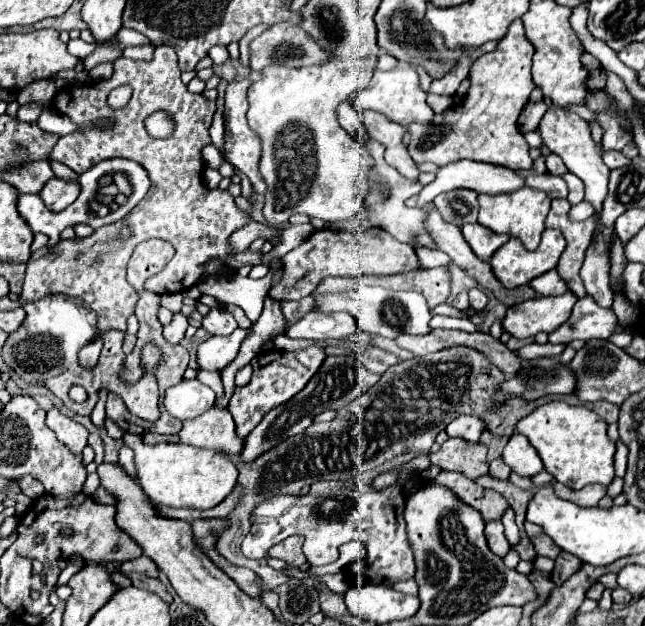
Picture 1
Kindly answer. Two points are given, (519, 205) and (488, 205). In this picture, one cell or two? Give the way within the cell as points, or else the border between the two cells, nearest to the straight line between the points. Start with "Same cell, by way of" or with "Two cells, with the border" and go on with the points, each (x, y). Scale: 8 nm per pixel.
Same cell, by way of (515, 206)

